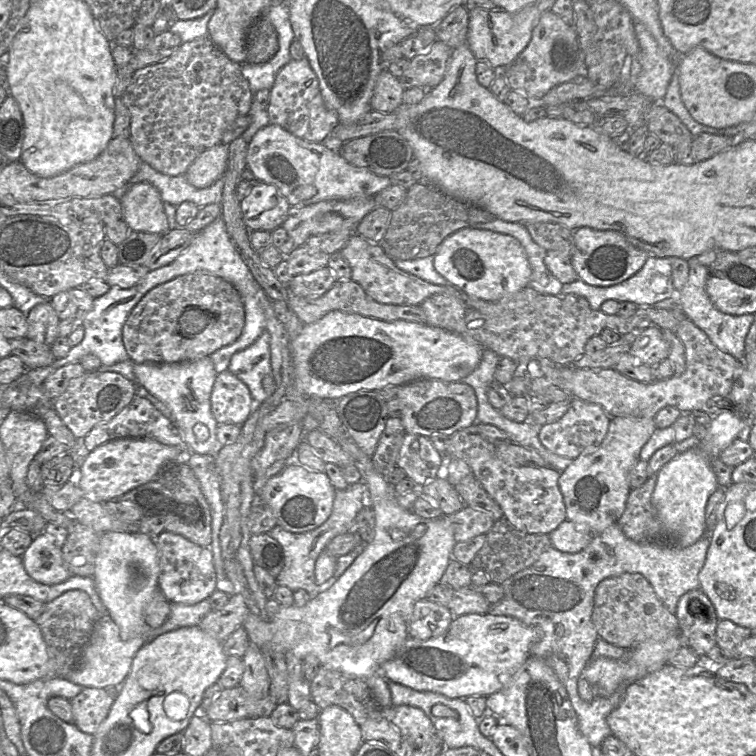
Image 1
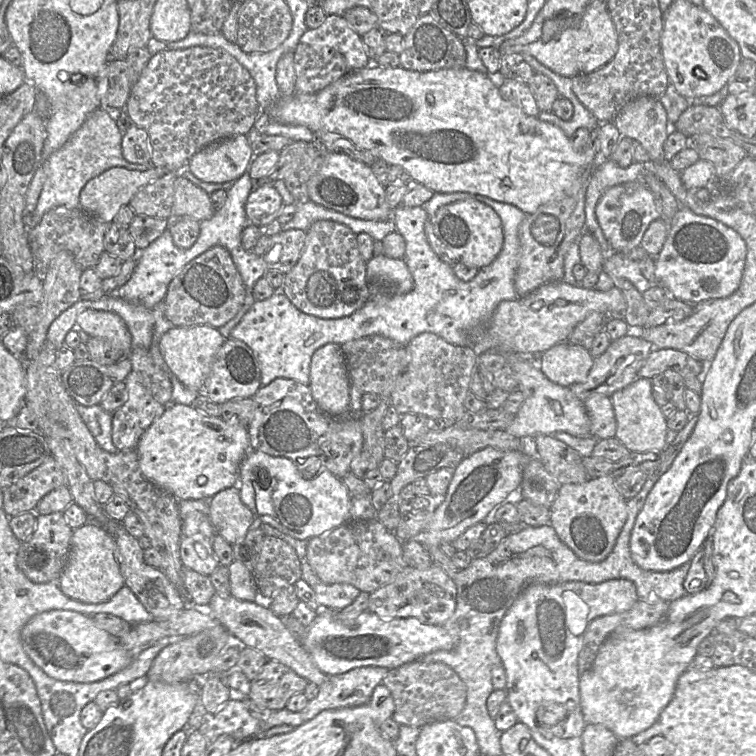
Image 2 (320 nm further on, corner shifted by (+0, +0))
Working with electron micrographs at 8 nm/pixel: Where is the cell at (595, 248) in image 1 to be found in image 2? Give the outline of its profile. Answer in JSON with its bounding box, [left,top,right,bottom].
[596,184,660,253]

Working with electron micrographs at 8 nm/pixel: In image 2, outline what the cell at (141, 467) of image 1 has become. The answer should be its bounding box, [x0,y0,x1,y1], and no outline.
[135,403,255,500]

